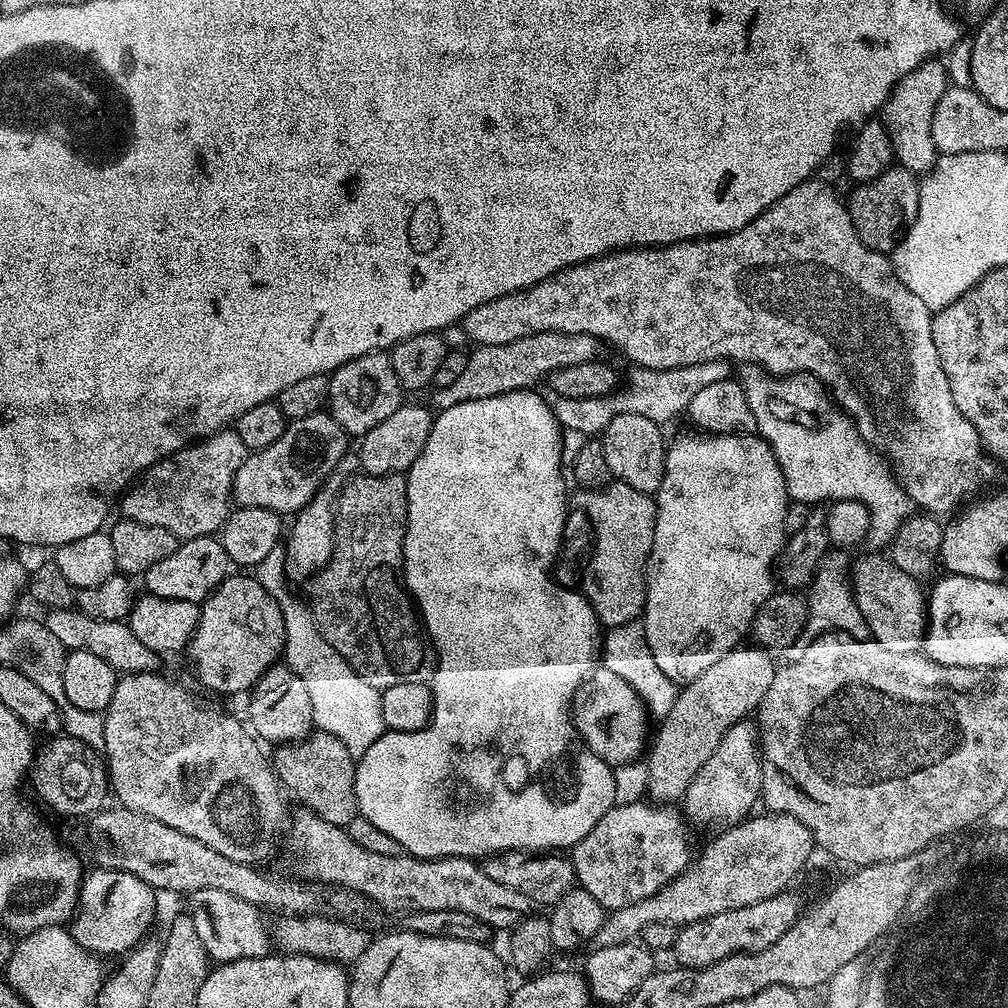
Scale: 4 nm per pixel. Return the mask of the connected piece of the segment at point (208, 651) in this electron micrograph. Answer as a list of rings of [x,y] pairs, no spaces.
[[[229,574],[200,605],[200,621],[186,649],[187,655],[192,655],[192,668],[201,686],[212,692],[247,693],[256,685],[258,678],[262,678],[262,674],[281,659],[284,651],[284,619],[278,602],[266,594],[255,575],[240,575],[244,576]]]

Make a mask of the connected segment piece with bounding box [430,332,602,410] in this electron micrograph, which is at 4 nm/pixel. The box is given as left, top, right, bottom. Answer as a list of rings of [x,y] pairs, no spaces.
[[[543,332],[534,334],[526,338],[518,338],[514,342],[506,342],[502,346],[486,346],[481,344],[473,347],[468,352],[468,361],[466,370],[462,370],[462,375],[455,382],[450,382],[450,386],[442,386],[433,391],[432,401],[433,409],[439,410],[449,408],[462,402],[474,402],[478,398],[494,398],[498,394],[507,392],[523,392],[537,387],[536,383],[543,381],[550,373],[566,366],[578,366],[582,362],[590,362],[597,359],[601,354],[601,341],[590,334],[566,334],[565,332]]]

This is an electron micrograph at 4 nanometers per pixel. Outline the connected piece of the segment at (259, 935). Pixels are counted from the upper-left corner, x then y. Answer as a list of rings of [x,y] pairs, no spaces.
[[[198,890],[187,900],[187,915],[192,917],[194,930],[198,930],[198,938],[202,938],[202,946],[206,946],[209,961],[229,964],[242,958],[269,955],[274,940],[269,925],[268,928],[264,925],[265,913],[261,909],[250,902],[242,902],[242,898],[234,898],[234,894],[226,894],[226,890]]]

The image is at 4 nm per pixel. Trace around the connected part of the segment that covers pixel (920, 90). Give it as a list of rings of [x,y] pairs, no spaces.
[[[933,58],[920,65],[910,74],[906,74],[894,86],[882,109],[882,123],[888,129],[892,139],[892,150],[899,167],[917,174],[927,174],[935,166],[938,153],[932,137],[934,109],[942,94],[949,88],[948,72]]]

